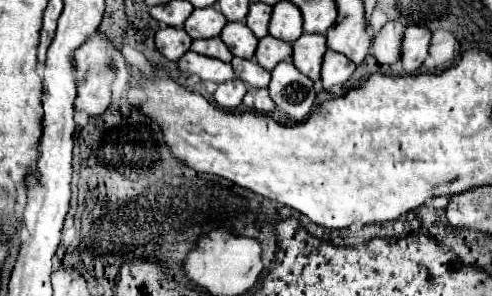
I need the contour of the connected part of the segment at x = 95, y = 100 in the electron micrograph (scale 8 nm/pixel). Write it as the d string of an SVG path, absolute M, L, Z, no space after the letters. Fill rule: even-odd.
M95 36L73 52L73 74L77 85L75 110L83 110L89 116L103 114L107 110L105 102L111 100L111 82L117 74L113 66L109 66L109 48L111 44L105 36Z

